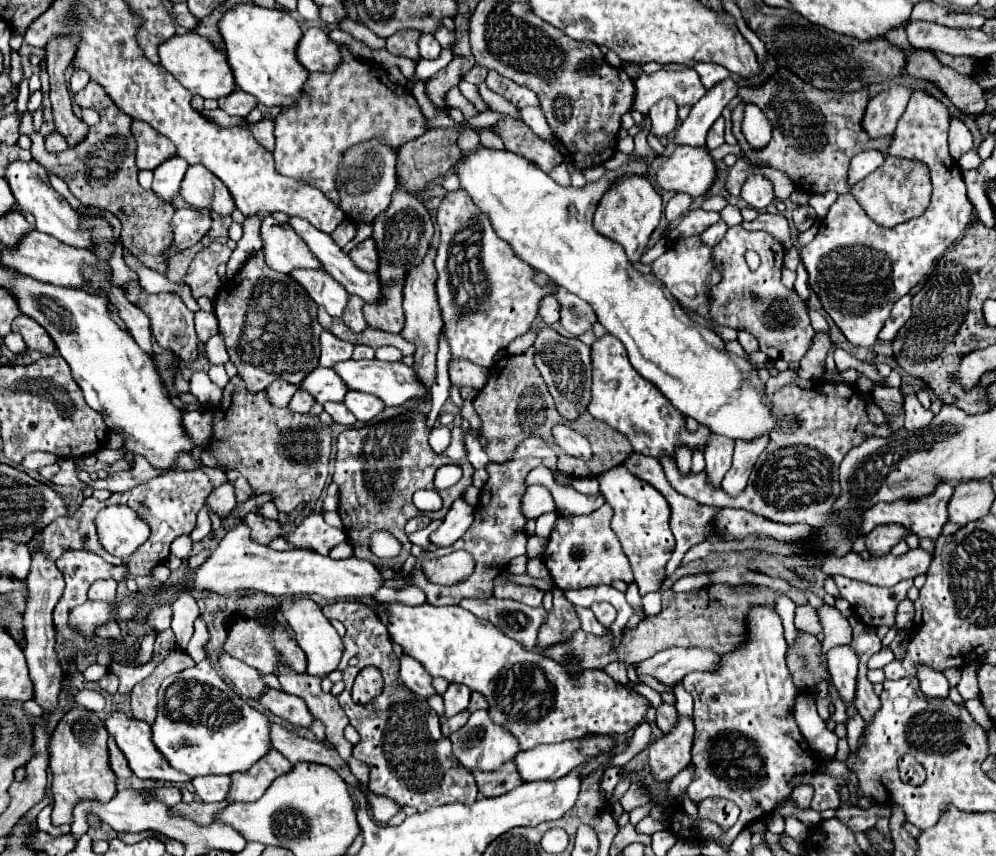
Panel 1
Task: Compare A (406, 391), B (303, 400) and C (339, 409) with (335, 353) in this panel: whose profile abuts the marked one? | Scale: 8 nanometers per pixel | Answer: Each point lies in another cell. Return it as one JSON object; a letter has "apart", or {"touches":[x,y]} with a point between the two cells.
{"A":{"touches":[341,360]},"B":"apart","C":"apart"}

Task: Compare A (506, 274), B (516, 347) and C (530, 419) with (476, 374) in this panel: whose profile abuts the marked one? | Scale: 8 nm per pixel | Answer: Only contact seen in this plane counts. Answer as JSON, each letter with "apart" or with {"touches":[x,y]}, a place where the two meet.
{"A":{"touches":[471,362]},"B":"apart","C":{"touches":[487,379]}}

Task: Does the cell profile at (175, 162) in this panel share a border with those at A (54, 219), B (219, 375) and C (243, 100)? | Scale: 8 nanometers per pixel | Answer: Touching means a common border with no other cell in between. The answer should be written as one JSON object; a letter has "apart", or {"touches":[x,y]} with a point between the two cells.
{"A":"apart","B":"apart","C":"apart"}

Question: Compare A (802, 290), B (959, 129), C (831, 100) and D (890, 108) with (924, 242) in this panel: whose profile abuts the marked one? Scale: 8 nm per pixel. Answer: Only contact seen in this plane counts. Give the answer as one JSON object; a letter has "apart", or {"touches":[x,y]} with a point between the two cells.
{"A":{"touches":[807,275]},"B":{"touches":[947,141]},"C":{"touches":[890,143]},"D":{"touches":[903,112]}}

